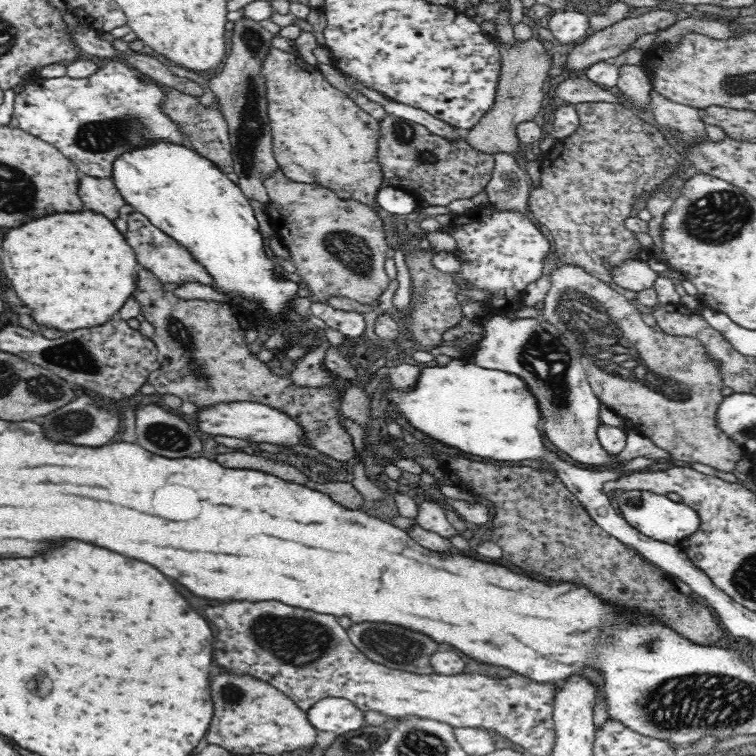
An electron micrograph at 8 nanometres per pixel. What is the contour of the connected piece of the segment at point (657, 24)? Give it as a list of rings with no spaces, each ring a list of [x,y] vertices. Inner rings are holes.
[[[652,10],[648,14],[642,14],[638,18],[626,18],[610,28],[604,28],[600,32],[592,32],[590,36],[586,36],[586,40],[576,46],[574,50],[570,50],[566,54],[566,70],[570,68],[570,72],[582,72],[582,70],[588,70],[590,66],[598,64],[598,62],[608,62],[608,60],[614,60],[616,56],[624,54],[624,50],[638,38],[638,36],[646,36],[646,34],[652,34],[656,30],[662,30],[662,28],[668,28],[670,24],[676,22],[676,12],[668,12],[668,10]]]

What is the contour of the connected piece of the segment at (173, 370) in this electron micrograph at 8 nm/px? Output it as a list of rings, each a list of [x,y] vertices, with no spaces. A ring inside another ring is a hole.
[[[138,264],[138,268],[136,268],[136,276],[138,276],[138,280],[136,280],[136,292],[134,292],[134,300],[136,300],[136,304],[140,304],[140,310],[142,310],[142,314],[146,316],[146,320],[154,326],[154,330],[156,330],[156,334],[154,334],[154,342],[156,342],[156,346],[158,346],[158,354],[160,354],[160,364],[162,364],[162,368],[160,368],[160,376],[154,376],[154,378],[158,378],[158,382],[156,384],[164,384],[164,378],[166,376],[176,376],[176,378],[172,378],[170,382],[166,380],[166,384],[168,386],[164,386],[164,388],[156,388],[160,394],[174,394],[174,396],[178,396],[178,398],[182,398],[182,400],[186,400],[186,402],[192,402],[192,404],[198,404],[198,408],[204,404],[204,406],[208,406],[208,404],[216,404],[216,402],[228,402],[228,404],[236,404],[236,402],[258,402],[258,404],[266,404],[266,406],[272,406],[272,408],[276,408],[276,410],[282,410],[282,412],[286,412],[286,414],[290,414],[306,432],[308,432],[308,446],[312,446],[312,448],[316,448],[316,450],[320,450],[320,452],[324,452],[324,454],[328,454],[328,456],[332,456],[332,458],[336,458],[338,462],[350,462],[358,452],[354,450],[354,446],[352,446],[352,438],[350,438],[350,434],[344,430],[344,426],[342,426],[342,422],[338,420],[338,412],[336,412],[336,408],[338,408],[338,400],[334,400],[334,392],[332,392],[332,388],[302,388],[302,386],[296,386],[294,382],[292,382],[292,378],[280,378],[280,376],[276,376],[276,374],[272,374],[272,370],[264,364],[264,362],[260,362],[256,356],[252,356],[252,354],[248,354],[248,346],[244,344],[244,340],[242,340],[242,334],[246,332],[246,330],[250,330],[250,328],[254,328],[254,322],[256,322],[256,318],[254,316],[250,316],[246,310],[242,310],[242,308],[238,308],[238,306],[234,306],[232,302],[212,302],[212,300],[184,300],[184,298],[178,298],[174,292],[168,292],[168,290],[164,290],[164,284],[162,282],[158,282],[158,278],[150,272],[150,270],[146,270],[144,266],[140,266]]]

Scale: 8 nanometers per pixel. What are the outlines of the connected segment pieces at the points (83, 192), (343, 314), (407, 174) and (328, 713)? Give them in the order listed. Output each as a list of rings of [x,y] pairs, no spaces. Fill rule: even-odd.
[[[82,178],[80,180],[80,196],[88,210],[100,210],[100,214],[108,214],[108,218],[118,218],[120,208],[128,202],[120,198],[120,192],[116,190],[112,180],[100,180],[100,178]]]
[[[314,302],[310,306],[310,312],[320,318],[326,326],[338,330],[340,334],[344,334],[346,338],[358,338],[364,336],[366,330],[366,322],[364,322],[364,314],[362,312],[346,312],[346,310],[336,310],[330,304],[322,304],[322,302]]]
[[[388,116],[380,122],[378,164],[382,168],[382,186],[404,190],[416,198],[420,208],[428,208],[448,206],[456,200],[472,200],[484,192],[494,176],[496,160],[472,150],[464,138],[448,140],[422,124]]]
[[[324,698],[308,710],[308,720],[316,730],[336,732],[342,736],[364,726],[364,712],[344,698]]]

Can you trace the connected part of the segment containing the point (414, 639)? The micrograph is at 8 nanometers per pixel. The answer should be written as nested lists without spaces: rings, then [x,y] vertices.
[[[354,624],[348,628],[350,640],[352,644],[370,660],[370,662],[378,662],[390,670],[402,670],[402,672],[410,672],[410,674],[434,674],[432,670],[432,654],[438,650],[438,644],[418,632],[400,628],[400,626],[392,626],[392,624]]]

